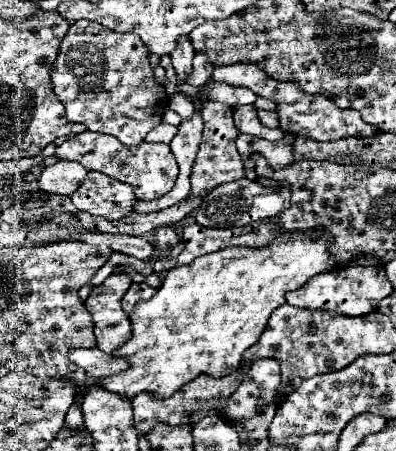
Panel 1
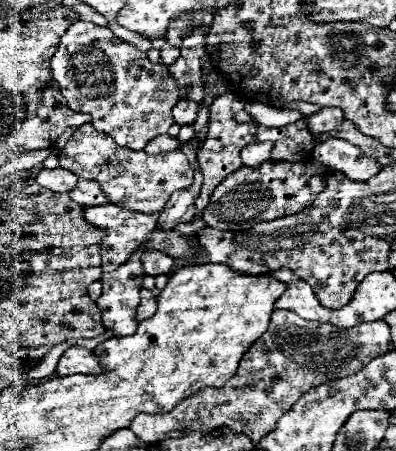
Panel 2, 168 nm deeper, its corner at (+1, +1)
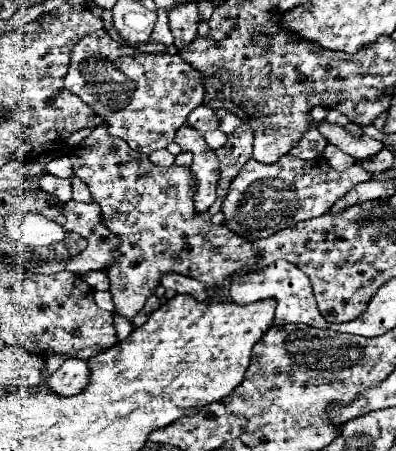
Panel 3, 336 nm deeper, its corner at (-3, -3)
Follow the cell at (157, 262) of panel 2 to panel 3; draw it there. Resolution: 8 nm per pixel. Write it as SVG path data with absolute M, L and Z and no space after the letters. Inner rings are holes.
M162 274L162 280L160 284L166 288L166 290L174 290L174 292L180 292L180 294L190 294L194 298L200 298L200 300L206 300L206 288L196 280L196 278L190 278L190 276L182 276L182 274Z

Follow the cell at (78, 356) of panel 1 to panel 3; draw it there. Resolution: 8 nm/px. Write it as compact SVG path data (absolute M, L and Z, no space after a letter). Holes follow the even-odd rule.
M68 358L50 378L48 388L60 396L74 396L78 394L90 378L90 370L84 360L80 358Z

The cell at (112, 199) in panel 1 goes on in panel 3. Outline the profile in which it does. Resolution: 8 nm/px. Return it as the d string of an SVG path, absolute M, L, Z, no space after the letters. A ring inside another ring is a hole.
M72 178L72 188L74 188L72 200L76 200L76 202L92 202L92 194L90 194L88 186L80 178Z

